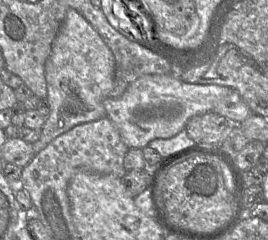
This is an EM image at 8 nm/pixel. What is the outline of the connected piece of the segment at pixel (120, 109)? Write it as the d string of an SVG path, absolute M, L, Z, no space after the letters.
M175 72L171 74L148 74L142 75L132 82L120 97L107 97L104 100L104 107L106 117L114 123L128 148L143 149L154 139L168 139L185 130L185 125L190 118L213 111L216 103L232 91L237 90L216 84L186 83L180 80Z

